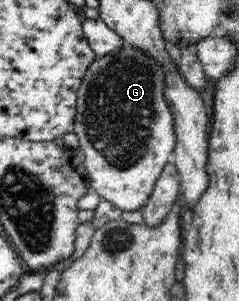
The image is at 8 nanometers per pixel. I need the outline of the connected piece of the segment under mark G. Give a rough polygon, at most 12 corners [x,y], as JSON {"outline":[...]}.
{"outline":[[149,50],[97,56],[72,131],[90,190],[144,206],[176,145]]}

